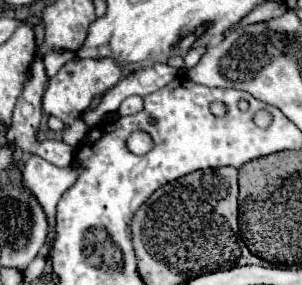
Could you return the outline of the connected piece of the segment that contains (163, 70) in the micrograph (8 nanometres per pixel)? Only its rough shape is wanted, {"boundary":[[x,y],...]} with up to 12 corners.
{"boundary":[[165,63],[133,71],[103,95],[99,107],[83,119],[97,127],[123,99],[169,85],[179,69]]}

